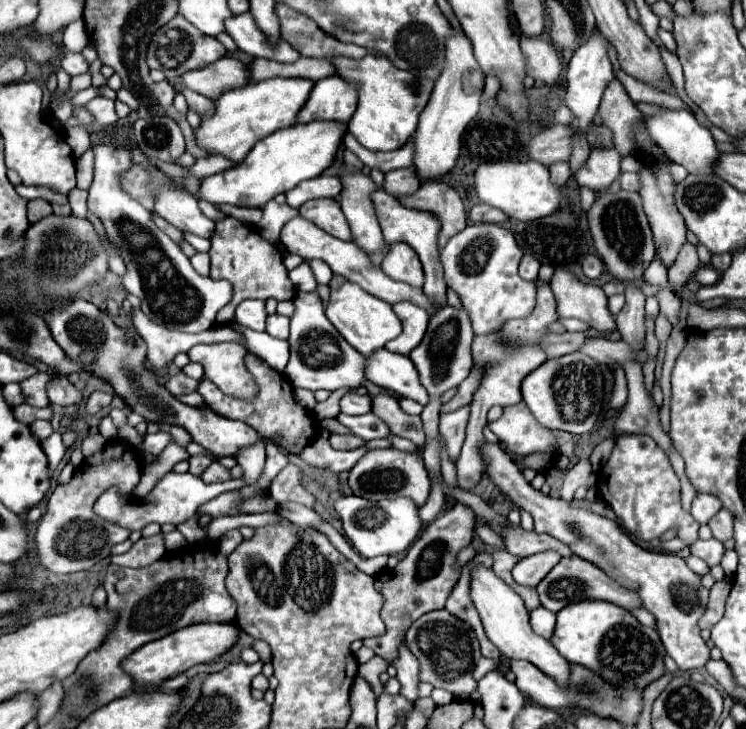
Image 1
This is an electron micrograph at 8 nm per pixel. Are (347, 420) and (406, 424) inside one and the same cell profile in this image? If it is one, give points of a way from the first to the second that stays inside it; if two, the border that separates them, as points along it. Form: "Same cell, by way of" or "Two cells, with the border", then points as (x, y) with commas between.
Two cells, with the border (371, 412), (377, 415), (377, 417), (379, 417), (381, 421), (384, 421), (390, 427), (390, 433)

